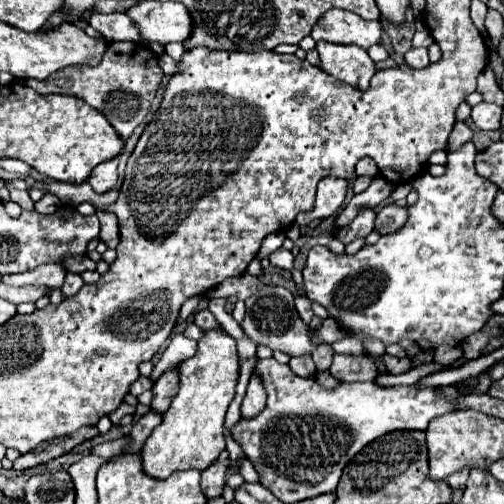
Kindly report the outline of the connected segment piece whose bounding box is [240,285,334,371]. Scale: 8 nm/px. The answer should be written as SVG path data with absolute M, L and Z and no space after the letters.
M268 285L262 287L260 291L256 291L254 295L250 295L246 299L246 315L240 323L242 331L258 345L266 345L272 351L284 351L290 353L292 357L296 355L304 355L304 353L312 353L314 355L314 363L318 371L326 371L332 363L334 351L330 345L312 345L308 339L308 325L298 317L298 311L294 309L294 295L284 289L284 287L276 287L276 285Z

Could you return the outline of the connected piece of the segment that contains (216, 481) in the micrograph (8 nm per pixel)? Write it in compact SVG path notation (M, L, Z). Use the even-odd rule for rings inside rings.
M218 461L216 463L216 473L202 473L200 487L202 487L202 493L206 495L208 501L222 497L224 485L226 485L226 471L228 471L228 463Z

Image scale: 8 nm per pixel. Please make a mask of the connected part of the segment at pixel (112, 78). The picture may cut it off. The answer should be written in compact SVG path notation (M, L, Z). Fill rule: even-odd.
M110 43L108 51L100 65L96 67L66 67L46 81L26 81L28 87L42 95L62 93L82 97L90 107L98 109L120 133L122 139L128 139L132 131L144 121L150 111L150 103L156 95L156 89L164 73L158 67L158 57L140 43Z

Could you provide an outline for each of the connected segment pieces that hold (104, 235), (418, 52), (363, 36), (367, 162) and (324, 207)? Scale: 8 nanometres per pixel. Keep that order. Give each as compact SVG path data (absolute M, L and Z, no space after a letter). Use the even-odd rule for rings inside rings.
M96 211L98 213L98 219L100 219L100 241L106 243L106 247L110 249L116 249L118 241L120 241L120 235L118 235L118 221L114 219L114 213L104 213L104 211Z
M414 47L414 49L410 49L408 53L404 53L404 59L414 69L422 69L422 67L430 65L430 61L428 61L428 49L426 47Z
M330 9L310 33L314 41L330 41L340 45L356 43L362 49L368 49L380 41L382 25L380 21L366 21L344 9Z
M364 157L358 161L356 165L356 175L370 175L370 177L376 177L378 175L378 167L374 165L374 161L370 157Z
M338 177L322 179L318 183L316 201L314 201L312 211L299 213L296 216L295 223L297 225L308 225L314 219L328 219L328 217L332 217L340 209L340 205L344 203L346 185L348 185L348 181L338 179Z

